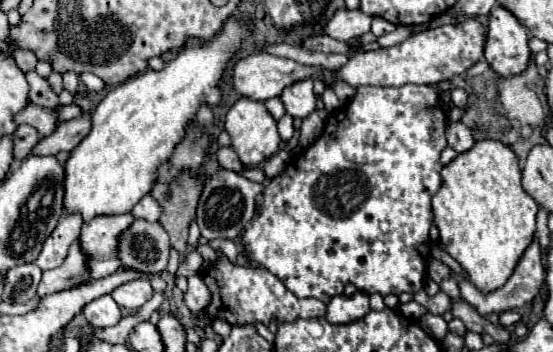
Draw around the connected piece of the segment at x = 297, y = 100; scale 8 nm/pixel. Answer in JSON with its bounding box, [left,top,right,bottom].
[281,81,315,119]

